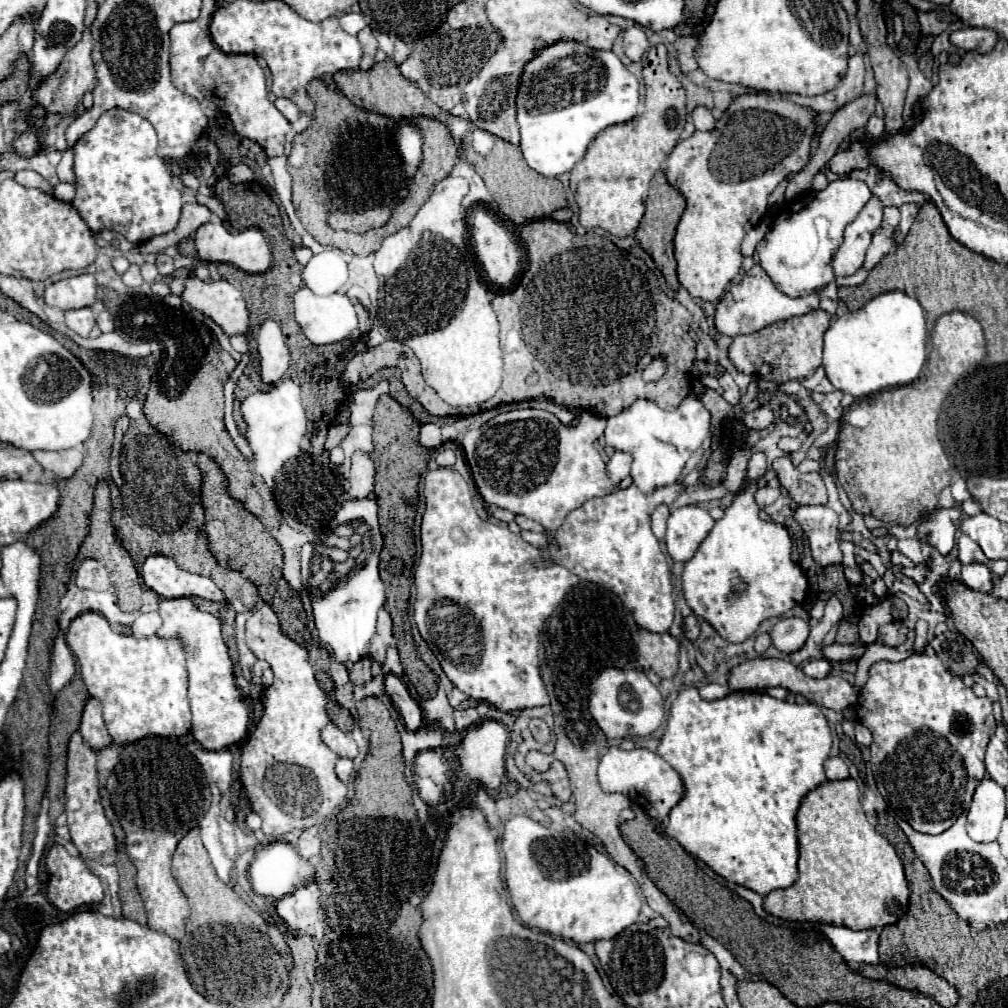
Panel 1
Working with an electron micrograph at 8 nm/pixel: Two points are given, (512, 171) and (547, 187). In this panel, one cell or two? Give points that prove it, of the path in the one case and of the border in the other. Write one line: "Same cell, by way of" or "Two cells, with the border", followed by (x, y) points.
Same cell, by way of (527, 186)

